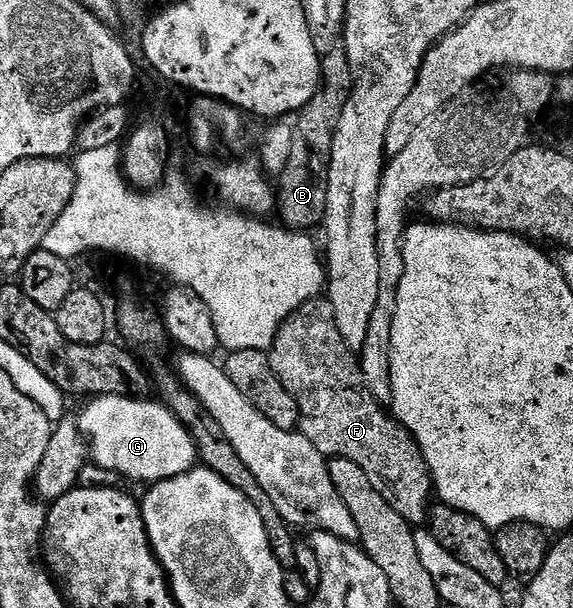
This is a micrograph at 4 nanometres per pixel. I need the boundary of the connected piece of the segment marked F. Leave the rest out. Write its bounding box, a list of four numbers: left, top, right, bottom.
[268,297,432,523]

